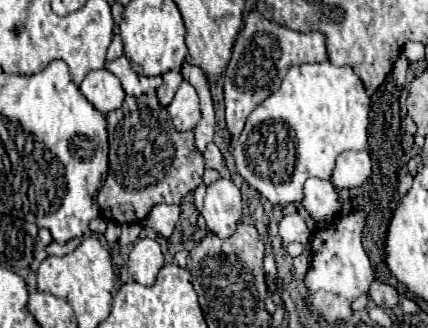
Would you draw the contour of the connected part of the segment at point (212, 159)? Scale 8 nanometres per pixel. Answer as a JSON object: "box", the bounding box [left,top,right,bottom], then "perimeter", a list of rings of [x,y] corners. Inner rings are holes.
{"box":[203,144,225,172],"perimeter":[[[215,144],[207,146],[207,150],[203,152],[203,158],[205,158],[205,168],[213,168],[217,172],[221,172],[225,168],[223,156],[221,156],[221,152],[219,152],[219,148]]]}

